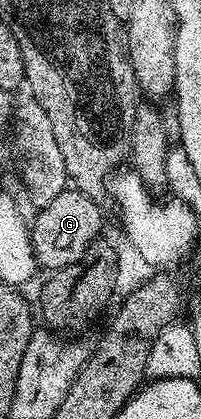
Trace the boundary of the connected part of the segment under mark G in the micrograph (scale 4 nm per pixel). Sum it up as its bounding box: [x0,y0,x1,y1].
[30,186,102,270]

